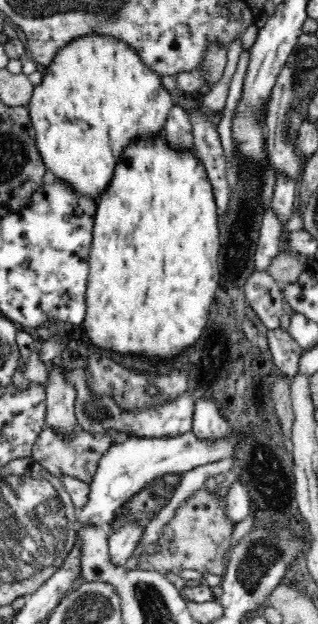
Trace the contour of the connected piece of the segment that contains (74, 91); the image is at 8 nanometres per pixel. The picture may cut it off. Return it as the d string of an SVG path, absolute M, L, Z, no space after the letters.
M90 31L89 33L78 35L76 38L70 39L64 46L61 46L56 54L51 58L51 61L46 65L40 67L42 78L39 84L33 86L30 100L26 104L26 109L29 111L29 117L31 118L32 128L34 129L34 138L36 141L37 149L39 150L44 164L49 173L49 177L58 177L62 181L66 181L74 187L74 189L80 191L80 193L86 193L86 195L96 200L104 188L106 188L107 182L110 182L110 177L114 172L114 163L121 155L122 149L130 142L130 139L139 137L142 135L156 135L164 129L165 118L168 116L168 111L172 108L172 105L177 101L177 98L173 95L173 92L166 89L162 83L162 77L156 73L156 71L150 69L142 57L138 55L138 51L128 43L114 35L98 33L98 31Z

